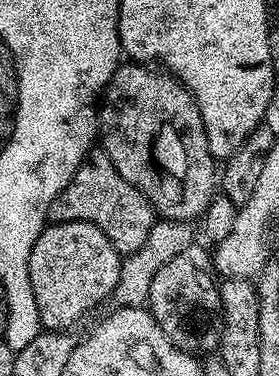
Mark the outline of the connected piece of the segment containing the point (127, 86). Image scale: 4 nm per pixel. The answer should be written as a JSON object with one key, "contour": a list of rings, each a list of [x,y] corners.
{"contour":[[[136,61],[118,66],[99,103],[99,147],[111,157],[111,165],[115,165],[117,172],[147,197],[162,220],[183,224],[188,224],[189,219],[200,220],[214,197],[215,160],[209,152],[197,103],[184,83],[164,70]]]}

